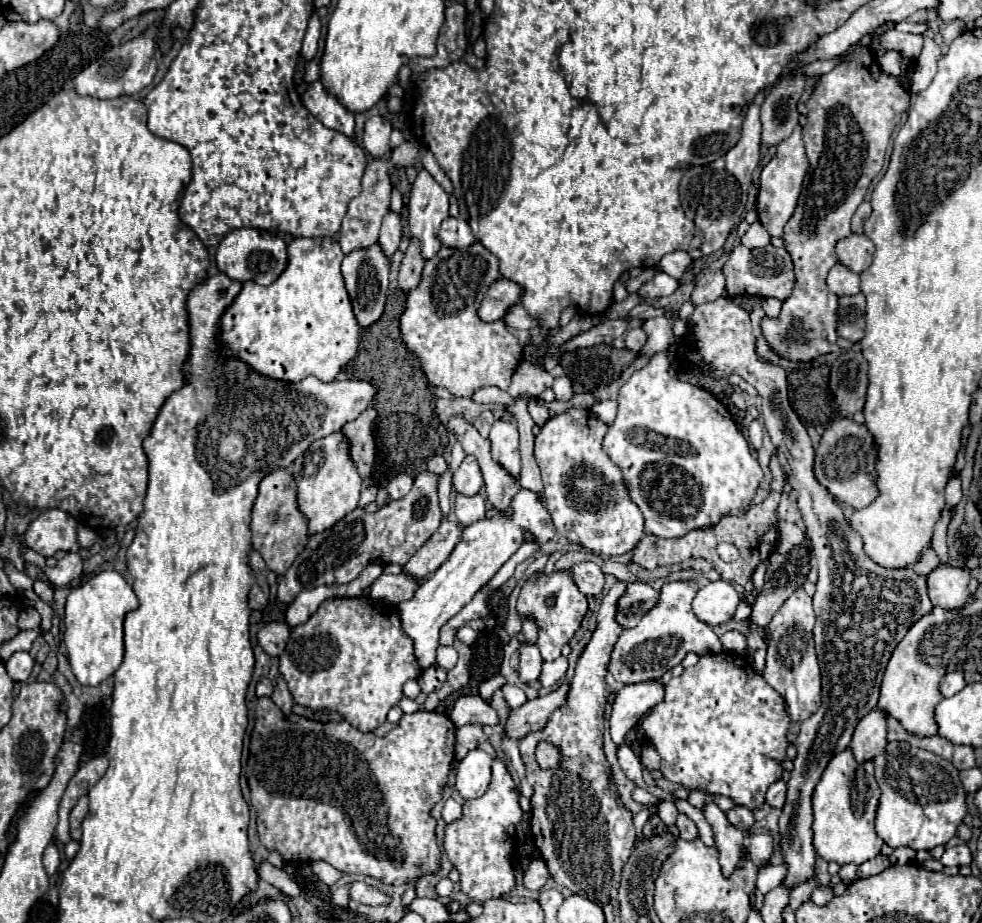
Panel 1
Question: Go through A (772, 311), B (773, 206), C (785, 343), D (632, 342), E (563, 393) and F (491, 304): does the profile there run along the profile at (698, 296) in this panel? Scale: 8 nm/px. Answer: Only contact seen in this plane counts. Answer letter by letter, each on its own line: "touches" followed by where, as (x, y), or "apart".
A: apart
B: apart
C: apart
D: apart
E: apart
F: apart

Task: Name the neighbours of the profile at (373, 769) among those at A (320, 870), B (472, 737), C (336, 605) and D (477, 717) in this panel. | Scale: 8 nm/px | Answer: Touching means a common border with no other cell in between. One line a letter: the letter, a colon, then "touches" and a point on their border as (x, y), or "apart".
A: touches (328, 863)
B: touches (455, 742)
C: touches (357, 728)
D: touches (451, 720)

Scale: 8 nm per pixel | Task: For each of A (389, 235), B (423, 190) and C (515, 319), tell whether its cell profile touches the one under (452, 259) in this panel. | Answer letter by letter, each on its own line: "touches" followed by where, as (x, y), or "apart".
A: apart
B: touches (434, 255)
C: touches (507, 326)

